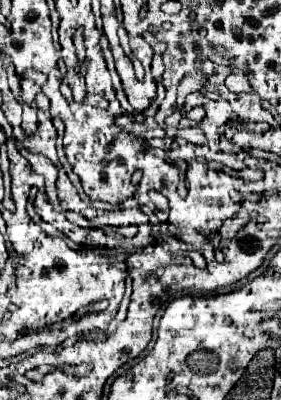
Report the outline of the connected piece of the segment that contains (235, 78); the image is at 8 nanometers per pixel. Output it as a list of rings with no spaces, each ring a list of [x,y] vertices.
[[[233,67],[231,74],[226,78],[225,85],[234,94],[243,91],[243,86],[247,86],[247,76],[242,70]]]

